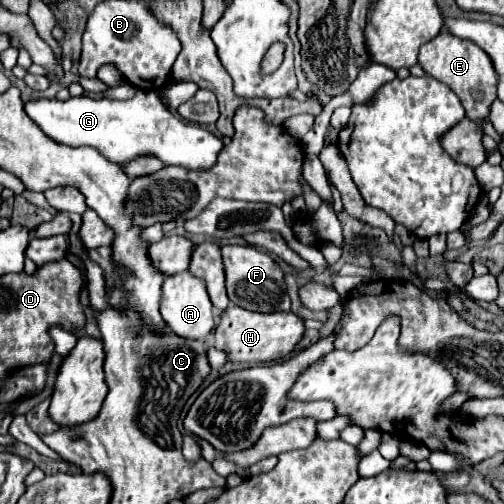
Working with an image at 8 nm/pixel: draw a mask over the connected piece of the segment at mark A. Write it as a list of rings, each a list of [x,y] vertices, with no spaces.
[[[188,271],[164,279],[160,313],[166,325],[170,327],[170,331],[186,339],[204,339],[214,327],[214,313],[212,313],[210,297],[206,293],[206,285],[198,277],[192,277]]]

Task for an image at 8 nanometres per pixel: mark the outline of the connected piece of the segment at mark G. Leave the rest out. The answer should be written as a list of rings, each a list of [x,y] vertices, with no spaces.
[[[138,89],[128,101],[116,99],[92,99],[88,95],[70,97],[68,101],[40,99],[24,105],[28,117],[60,145],[88,145],[100,151],[108,161],[116,165],[130,163],[144,155],[154,155],[164,165],[178,165],[188,171],[212,169],[218,161],[224,143],[220,137],[192,123],[182,123],[174,117],[156,91]]]

